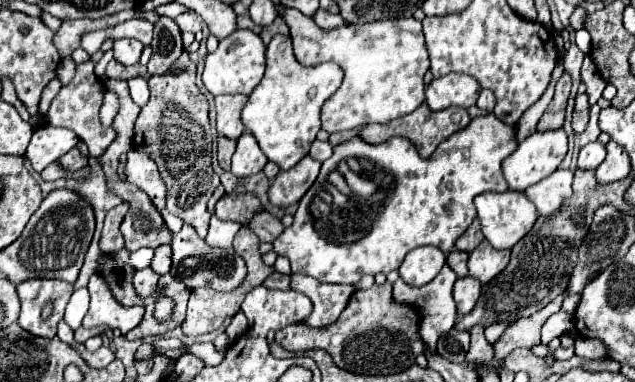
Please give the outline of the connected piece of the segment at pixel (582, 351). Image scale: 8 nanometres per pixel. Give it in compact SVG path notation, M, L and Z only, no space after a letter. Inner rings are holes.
M576 338L576 356L582 358L606 358L608 350L602 342L598 340L586 340L586 338Z

